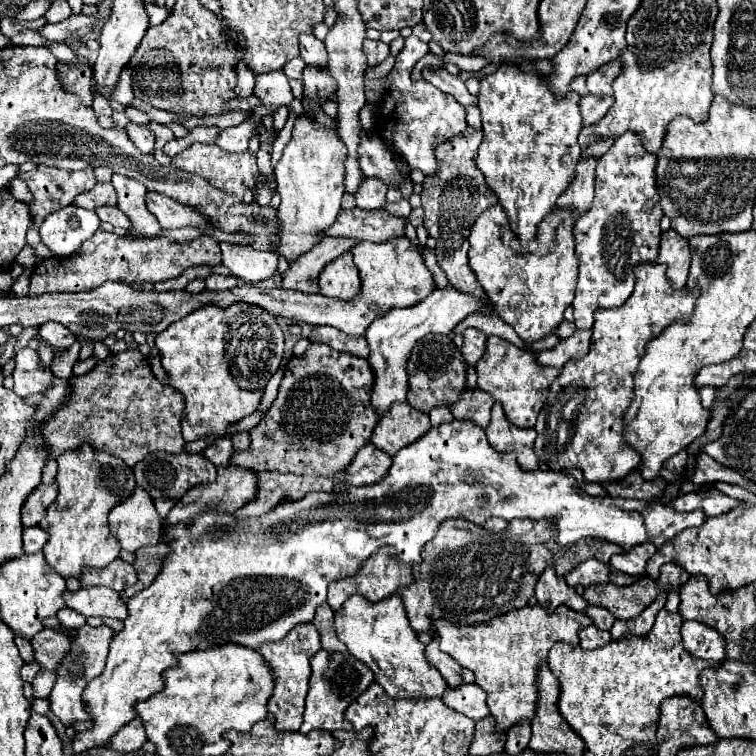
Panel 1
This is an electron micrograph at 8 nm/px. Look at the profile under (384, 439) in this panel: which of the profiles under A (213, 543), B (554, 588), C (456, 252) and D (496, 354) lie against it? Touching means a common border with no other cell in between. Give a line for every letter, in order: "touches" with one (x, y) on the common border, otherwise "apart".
A: touches (413, 441)
B: apart
C: apart
D: apart

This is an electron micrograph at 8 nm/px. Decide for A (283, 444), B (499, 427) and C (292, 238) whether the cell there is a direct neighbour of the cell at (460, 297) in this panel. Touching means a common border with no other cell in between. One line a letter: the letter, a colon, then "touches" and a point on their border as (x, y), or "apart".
A: touches (372, 388)
B: apart
C: apart

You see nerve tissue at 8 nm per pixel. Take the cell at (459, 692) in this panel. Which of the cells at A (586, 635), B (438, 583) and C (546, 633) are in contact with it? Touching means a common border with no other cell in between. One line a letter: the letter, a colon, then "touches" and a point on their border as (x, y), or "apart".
A: apart
B: apart
C: touches (485, 696)

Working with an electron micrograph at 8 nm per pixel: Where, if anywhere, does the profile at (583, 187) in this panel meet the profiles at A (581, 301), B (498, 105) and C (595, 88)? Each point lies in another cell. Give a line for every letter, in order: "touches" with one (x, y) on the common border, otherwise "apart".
A: touches (594, 190)
B: touches (570, 183)
C: apart

